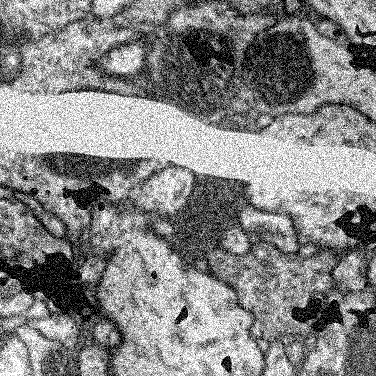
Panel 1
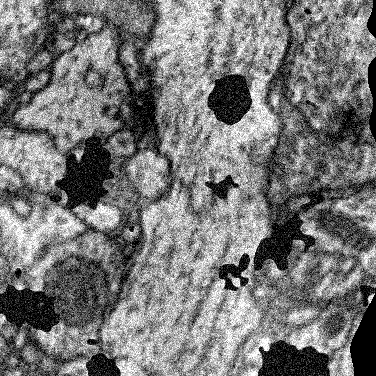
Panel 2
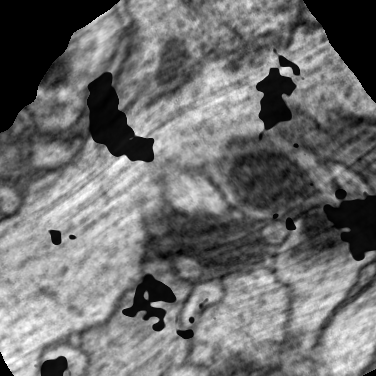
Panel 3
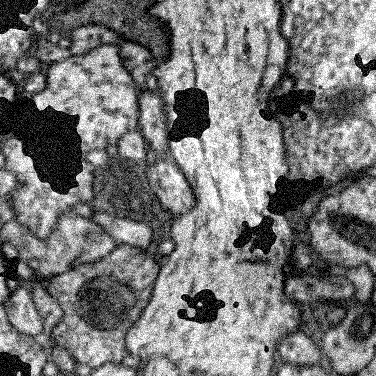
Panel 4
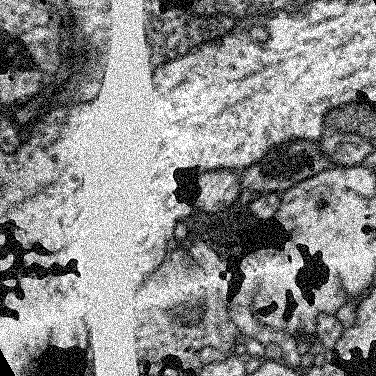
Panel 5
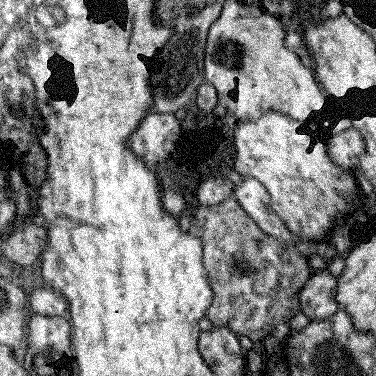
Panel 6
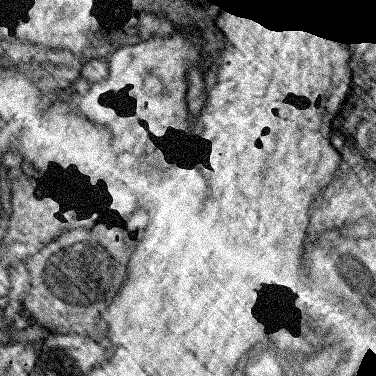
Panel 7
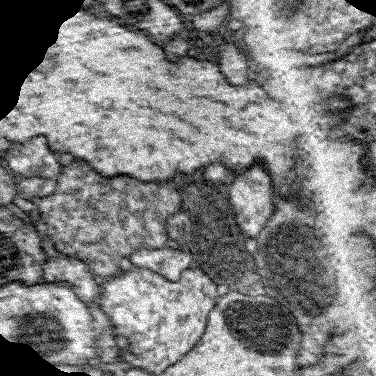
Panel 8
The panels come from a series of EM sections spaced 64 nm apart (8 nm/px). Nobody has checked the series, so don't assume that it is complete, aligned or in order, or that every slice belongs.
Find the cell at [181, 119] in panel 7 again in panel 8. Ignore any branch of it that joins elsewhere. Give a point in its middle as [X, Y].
[238, 336]

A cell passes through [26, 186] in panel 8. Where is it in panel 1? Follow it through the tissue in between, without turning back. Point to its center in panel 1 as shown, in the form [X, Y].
[296, 352]

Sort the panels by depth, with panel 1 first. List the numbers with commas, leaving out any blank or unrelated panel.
1, 8, 3, 6, 5, 4, 2, 7

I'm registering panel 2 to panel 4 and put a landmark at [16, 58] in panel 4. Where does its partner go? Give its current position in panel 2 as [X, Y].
[26, 49]

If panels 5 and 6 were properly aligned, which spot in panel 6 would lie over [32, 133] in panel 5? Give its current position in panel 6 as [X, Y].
[46, 217]

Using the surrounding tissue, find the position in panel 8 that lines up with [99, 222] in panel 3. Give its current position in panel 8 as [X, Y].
[191, 127]

